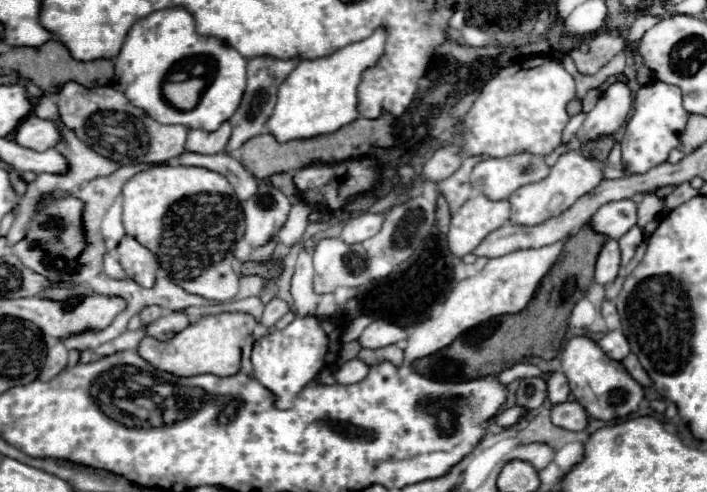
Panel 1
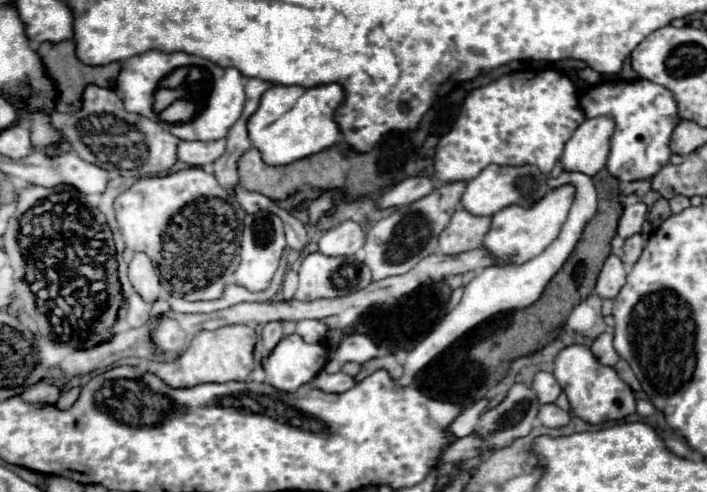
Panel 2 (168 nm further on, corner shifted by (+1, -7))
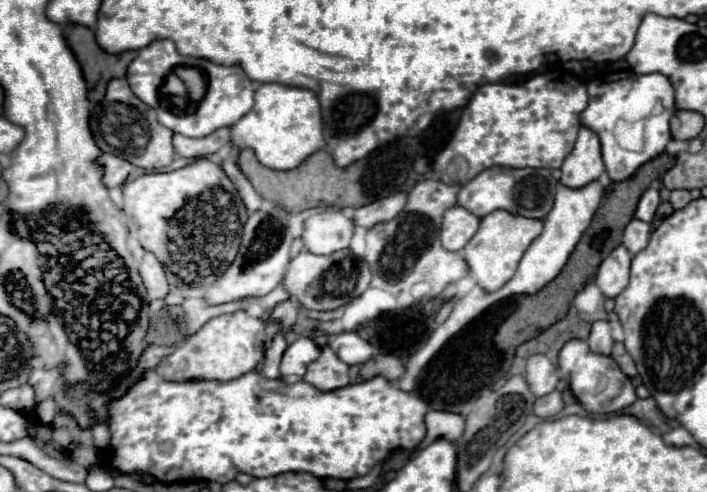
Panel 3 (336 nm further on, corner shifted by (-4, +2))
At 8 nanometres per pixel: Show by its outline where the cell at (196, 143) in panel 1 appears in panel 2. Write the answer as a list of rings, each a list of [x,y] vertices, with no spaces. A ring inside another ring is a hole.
[[[226,139],[208,141],[208,143],[202,143],[202,141],[186,143],[186,141],[182,141],[178,145],[178,159],[184,161],[186,165],[202,167],[206,163],[216,161],[224,153],[224,149],[226,149]]]

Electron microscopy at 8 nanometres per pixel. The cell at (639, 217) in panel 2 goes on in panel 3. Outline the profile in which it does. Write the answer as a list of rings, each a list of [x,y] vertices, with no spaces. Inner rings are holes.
[[[649,186],[645,190],[645,194],[641,196],[639,204],[637,204],[637,210],[635,210],[635,218],[639,220],[645,220],[645,222],[651,222],[653,216],[655,216],[655,210],[659,206],[661,198],[659,198],[659,190],[655,186]]]

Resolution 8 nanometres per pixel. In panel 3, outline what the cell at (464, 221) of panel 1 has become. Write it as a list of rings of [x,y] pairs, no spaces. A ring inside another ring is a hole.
[[[453,206],[443,218],[443,228],[441,228],[443,248],[451,250],[451,252],[465,248],[465,244],[477,232],[479,222],[481,222],[481,218],[477,218],[469,210],[465,210],[461,206]]]

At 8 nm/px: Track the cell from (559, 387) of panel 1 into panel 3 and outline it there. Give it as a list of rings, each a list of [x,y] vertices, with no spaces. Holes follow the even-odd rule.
[[[535,354],[527,360],[525,378],[529,382],[529,388],[533,388],[533,394],[539,398],[539,396],[545,396],[545,394],[555,390],[555,386],[559,382],[559,372],[547,360],[547,356]]]

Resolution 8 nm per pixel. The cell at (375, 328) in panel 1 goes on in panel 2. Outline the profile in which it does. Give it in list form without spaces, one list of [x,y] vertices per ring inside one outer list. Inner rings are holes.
[[[358,333],[344,335],[340,347],[334,353],[330,353],[330,357],[326,361],[326,371],[336,373],[348,361],[364,363],[364,361],[370,361],[370,359],[378,357],[378,353],[380,353],[380,347],[368,335],[358,335]]]

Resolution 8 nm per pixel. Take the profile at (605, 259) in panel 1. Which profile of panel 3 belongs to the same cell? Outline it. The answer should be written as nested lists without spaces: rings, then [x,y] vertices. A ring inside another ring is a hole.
[[[617,246],[603,260],[595,276],[595,284],[607,298],[615,298],[625,290],[625,286],[629,284],[629,266],[631,266],[631,254],[627,252],[625,246]]]

